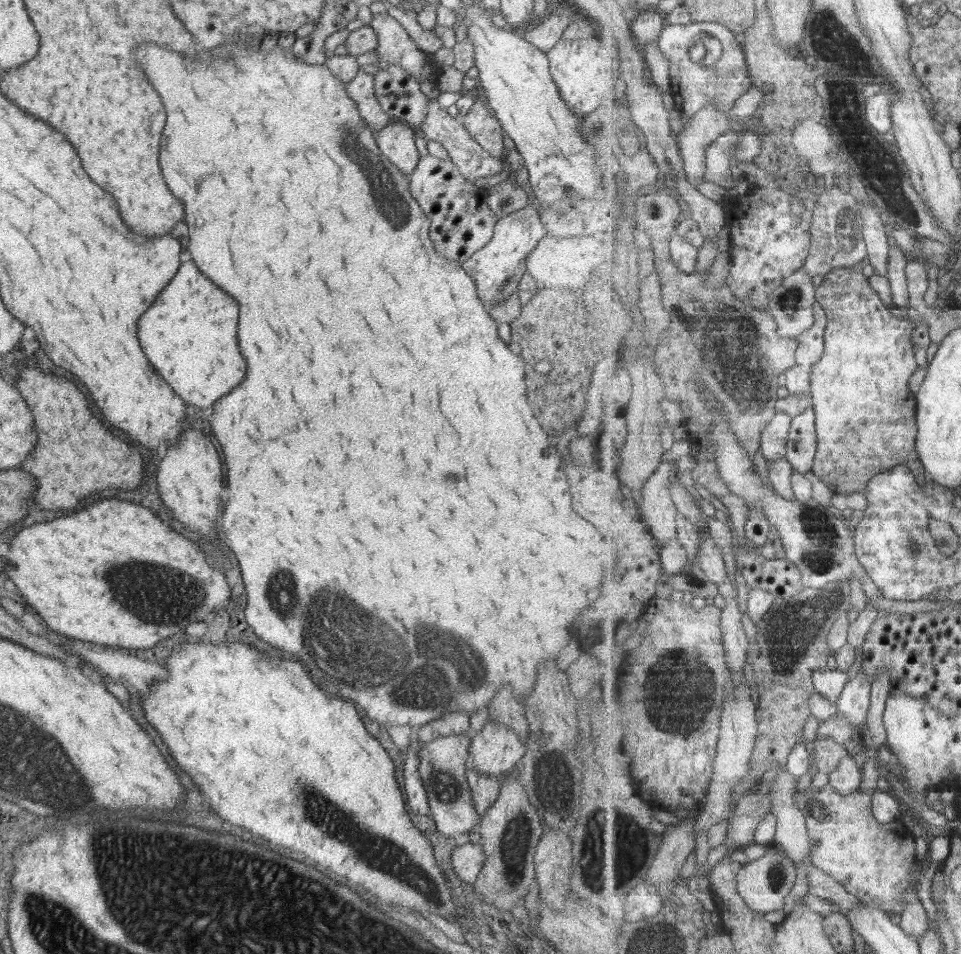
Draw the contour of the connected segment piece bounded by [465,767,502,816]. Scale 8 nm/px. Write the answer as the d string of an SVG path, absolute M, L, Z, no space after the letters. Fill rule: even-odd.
M469 767L465 775L471 790L473 805L477 813L482 816L497 799L502 781L494 775L485 775Z

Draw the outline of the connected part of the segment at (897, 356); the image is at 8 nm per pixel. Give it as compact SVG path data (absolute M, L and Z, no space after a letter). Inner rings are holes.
M864 263L853 267L838 267L819 286L817 300L829 314L828 352L814 370L813 400L818 415L820 436L814 473L836 493L852 494L869 490L870 481L887 467L912 470L924 486L929 484L928 471L918 448L919 406L918 393L910 390L910 380L921 366L917 358L914 331L919 322L910 320L895 306L886 304L880 292L864 274Z

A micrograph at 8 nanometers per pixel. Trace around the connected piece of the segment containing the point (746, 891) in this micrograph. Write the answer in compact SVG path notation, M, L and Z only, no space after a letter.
M772 845L768 853L760 859L746 864L739 875L739 889L746 897L752 910L770 913L786 908L786 898L792 894L798 882L798 863L780 845Z

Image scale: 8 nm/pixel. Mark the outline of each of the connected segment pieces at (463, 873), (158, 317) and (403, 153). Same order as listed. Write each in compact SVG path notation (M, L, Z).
M462 839L459 846L453 850L451 859L456 876L462 879L465 888L469 889L484 867L482 846L480 843L470 844Z
M186 262L138 320L138 338L144 354L174 392L192 406L208 408L246 376L246 362L238 348L236 328L236 300L200 274L194 262Z
M396 119L376 132L375 140L385 160L394 163L406 176L412 174L419 161L415 136L415 128Z

